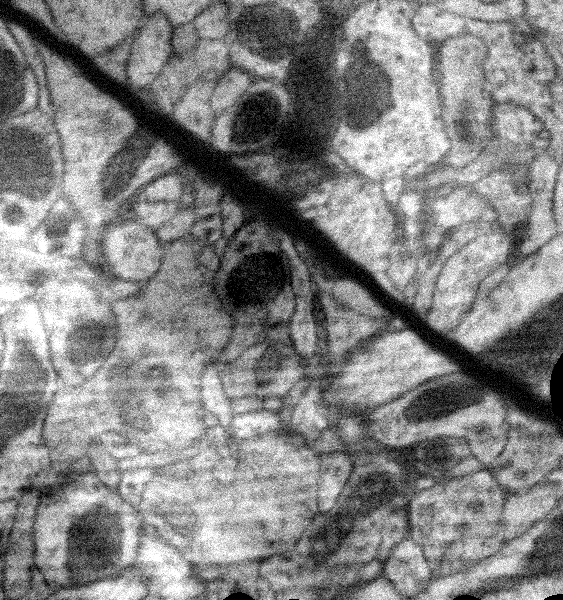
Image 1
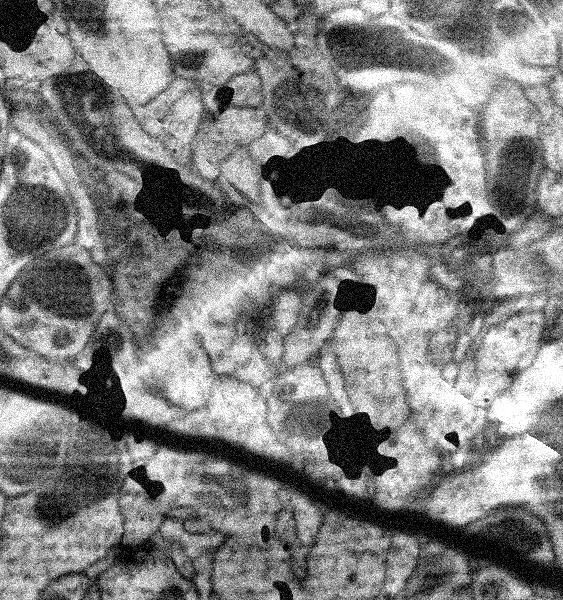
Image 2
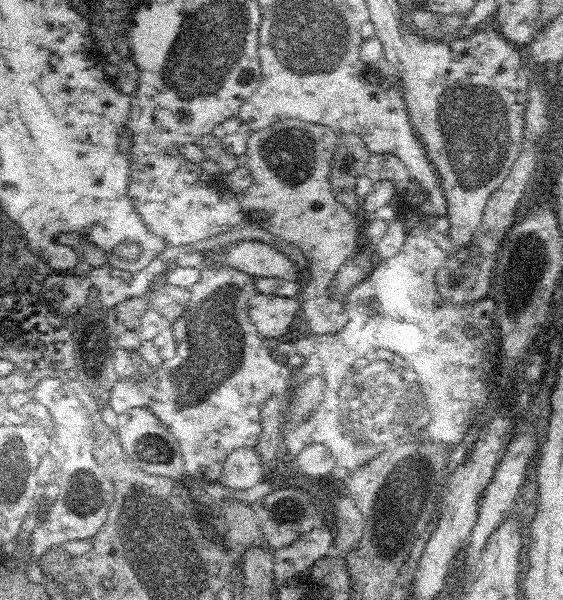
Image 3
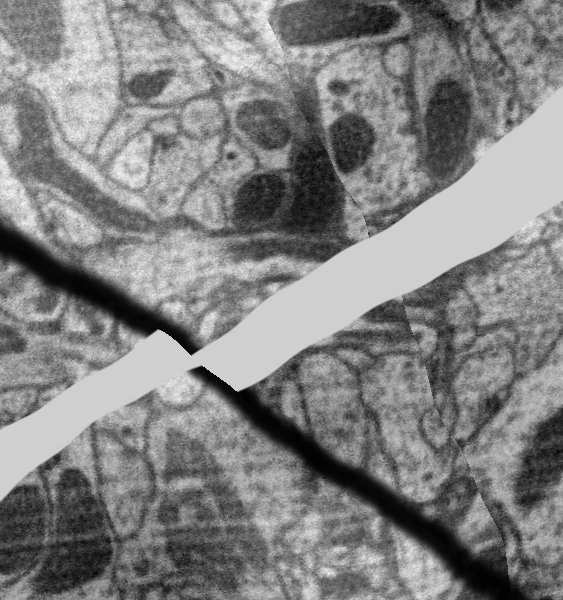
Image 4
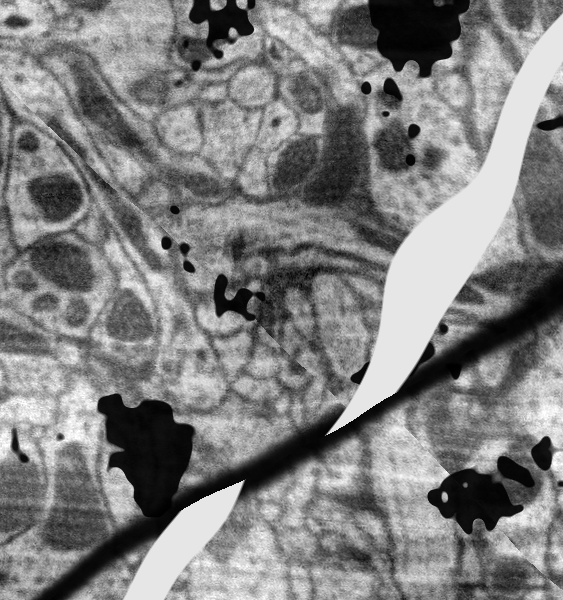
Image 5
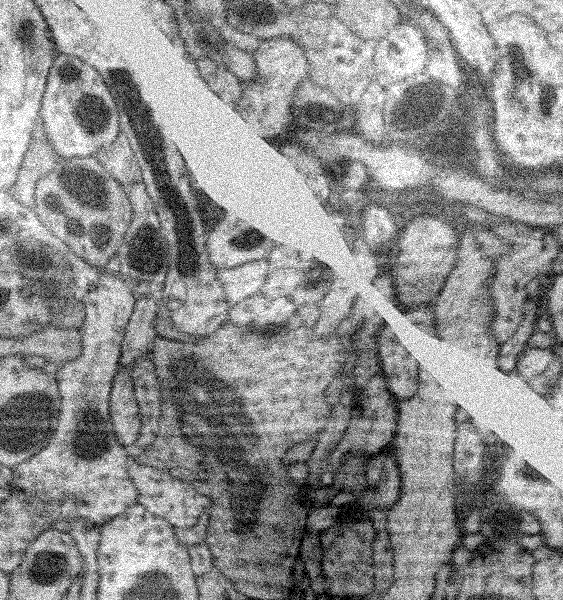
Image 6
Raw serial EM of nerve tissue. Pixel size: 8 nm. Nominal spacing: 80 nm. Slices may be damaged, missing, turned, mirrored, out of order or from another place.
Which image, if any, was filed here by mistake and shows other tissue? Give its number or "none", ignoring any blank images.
3

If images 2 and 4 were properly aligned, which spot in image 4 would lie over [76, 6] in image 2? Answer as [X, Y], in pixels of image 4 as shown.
[32, 41]

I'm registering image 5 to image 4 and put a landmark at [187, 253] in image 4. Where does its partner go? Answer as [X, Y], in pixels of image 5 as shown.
[232, 213]

